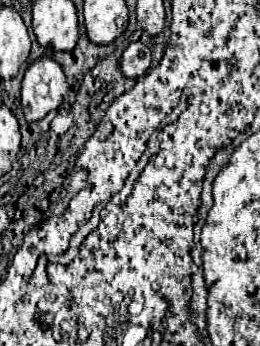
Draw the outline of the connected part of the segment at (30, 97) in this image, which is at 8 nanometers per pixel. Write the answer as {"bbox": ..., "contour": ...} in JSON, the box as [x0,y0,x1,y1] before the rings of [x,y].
{"bbox":[21,57,67,121],"contour":[[[39,57],[31,63],[21,83],[21,105],[27,121],[39,121],[61,105],[67,91],[65,73],[51,57]]]}

